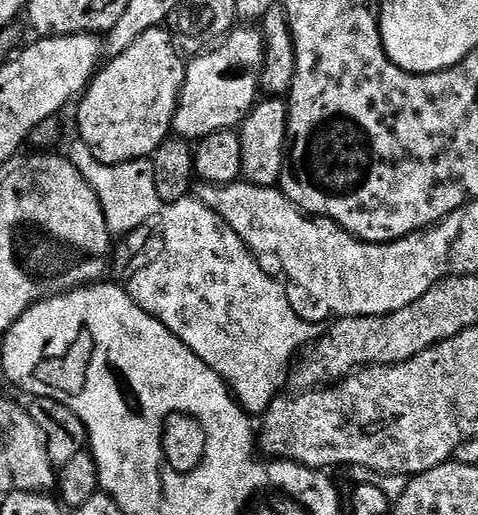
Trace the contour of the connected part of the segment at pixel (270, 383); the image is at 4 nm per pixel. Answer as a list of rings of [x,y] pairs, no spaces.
[[[73,142],[70,158],[86,177],[102,205],[102,213],[108,226],[113,229],[126,227],[133,229],[145,226],[160,210],[164,211],[160,219],[164,222],[164,251],[168,259],[156,259],[149,267],[136,271],[132,280],[126,283],[128,296],[146,313],[150,313],[178,341],[182,341],[195,355],[202,357],[218,377],[227,385],[236,402],[248,412],[249,416],[260,417],[272,406],[277,395],[281,394],[286,383],[290,364],[297,358],[298,352],[307,347],[313,339],[319,337],[322,327],[319,323],[308,323],[290,305],[289,292],[277,276],[268,275],[260,267],[256,256],[247,245],[206,205],[199,203],[195,197],[187,197],[172,206],[165,206],[155,191],[155,171],[152,159],[135,159],[129,163],[103,163],[98,161],[85,143]]]

